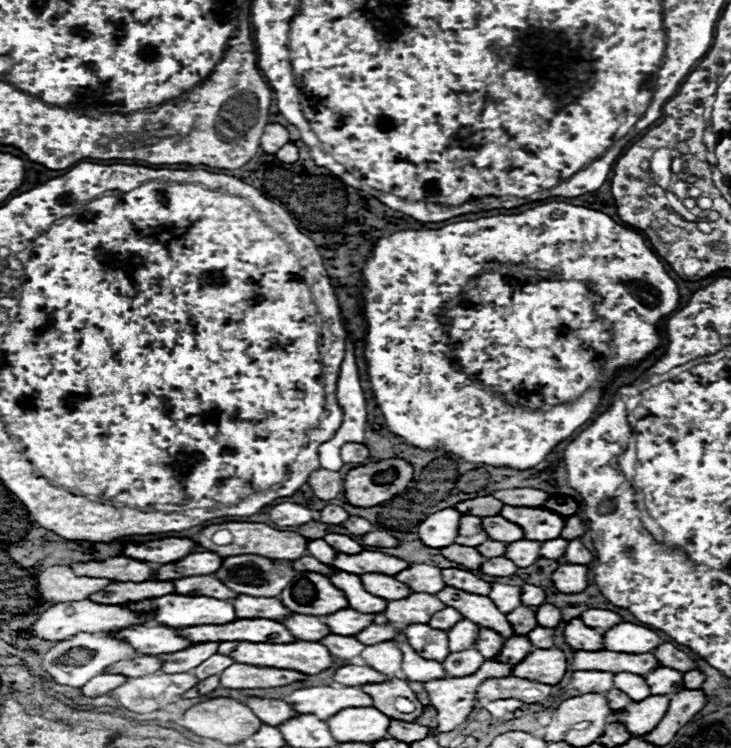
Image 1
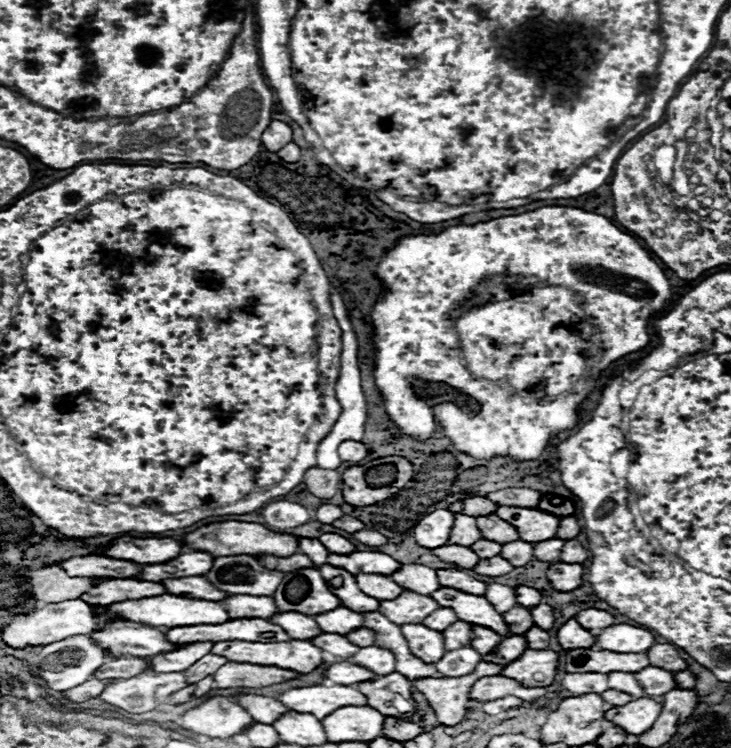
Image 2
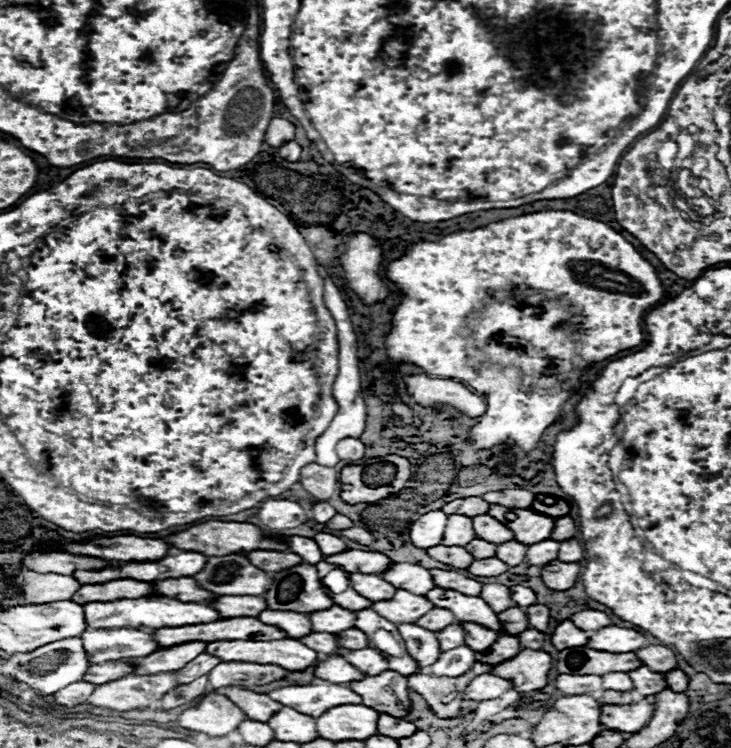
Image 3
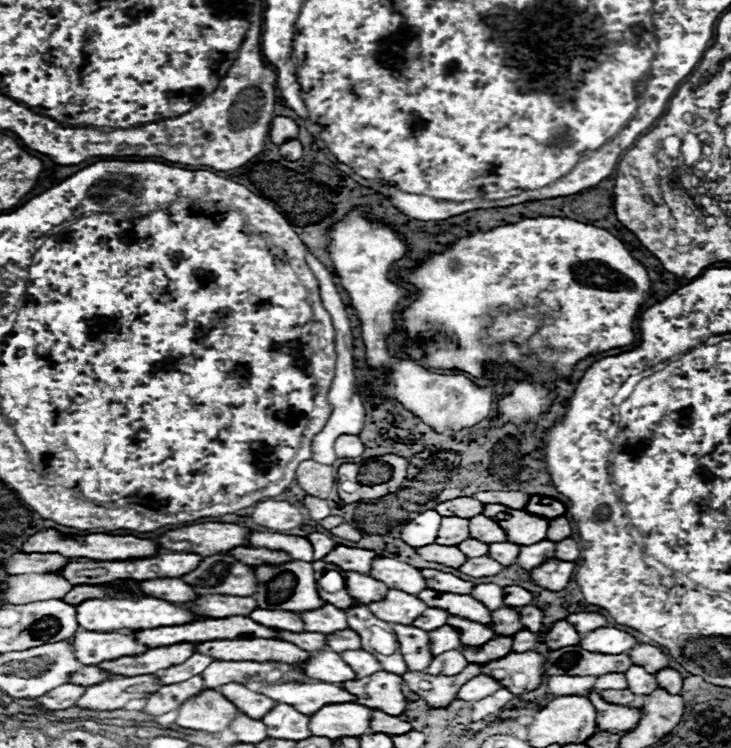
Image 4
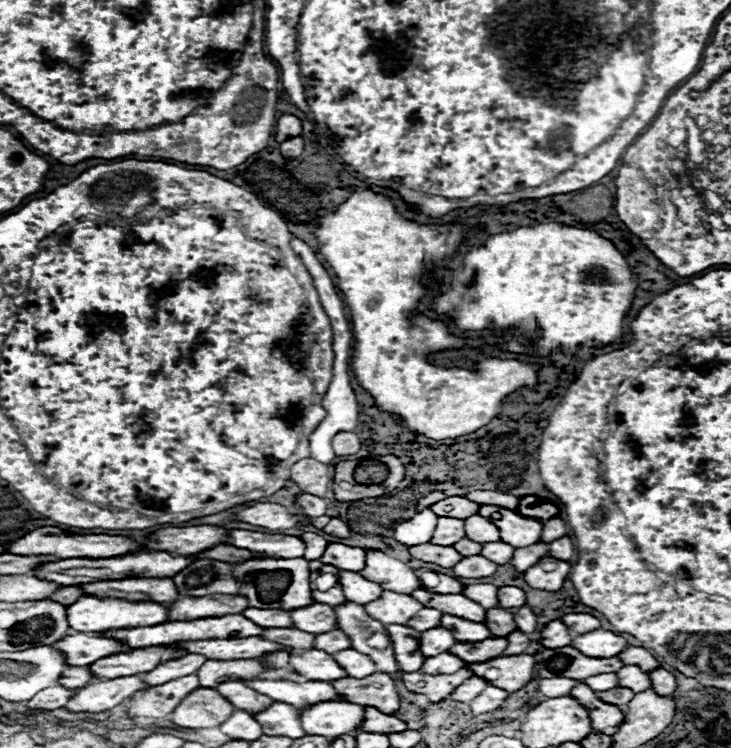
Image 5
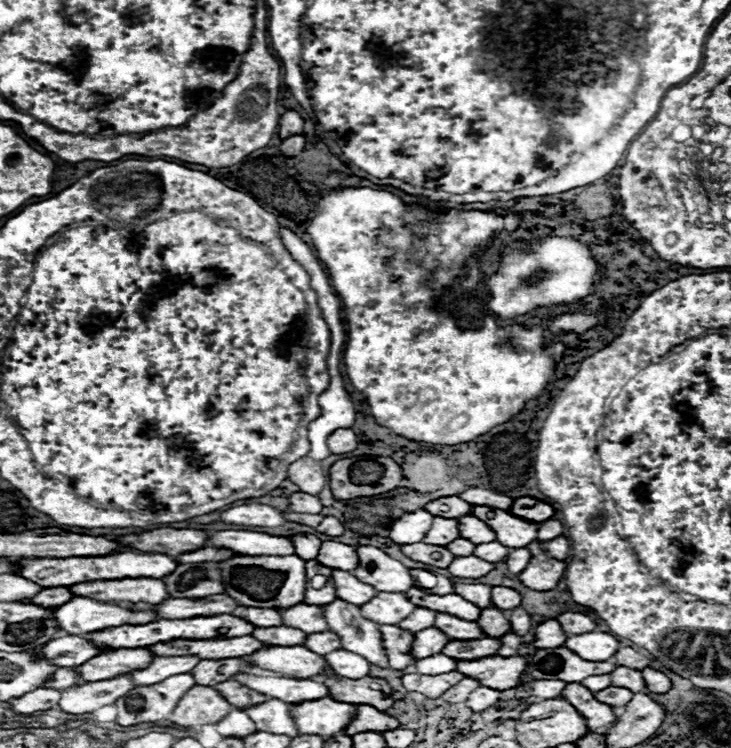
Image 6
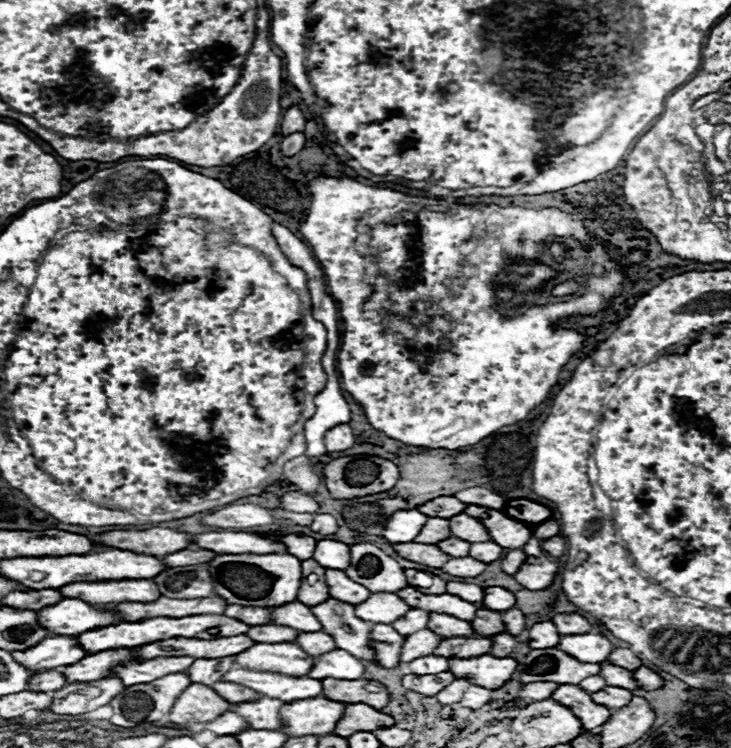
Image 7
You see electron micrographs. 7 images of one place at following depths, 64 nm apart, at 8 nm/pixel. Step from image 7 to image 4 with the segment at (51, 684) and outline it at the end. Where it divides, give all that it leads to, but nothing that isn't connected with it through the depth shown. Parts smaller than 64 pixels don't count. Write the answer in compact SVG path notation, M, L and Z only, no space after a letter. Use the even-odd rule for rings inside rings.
M84 666L80 668L80 672L76 672L76 676L72 676L72 684L84 684L84 686L94 686L94 684L100 684L104 680L112 678L112 674L104 672L102 668L98 666Z

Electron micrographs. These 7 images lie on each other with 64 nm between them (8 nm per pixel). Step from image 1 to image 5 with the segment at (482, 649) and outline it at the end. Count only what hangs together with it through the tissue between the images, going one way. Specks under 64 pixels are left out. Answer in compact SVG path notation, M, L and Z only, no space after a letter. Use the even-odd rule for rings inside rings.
M444 614L442 624L444 628L452 628L452 632L456 634L456 640L468 640L468 642L476 642L476 640L486 640L490 634L490 630L480 624L480 622L470 622L452 614Z

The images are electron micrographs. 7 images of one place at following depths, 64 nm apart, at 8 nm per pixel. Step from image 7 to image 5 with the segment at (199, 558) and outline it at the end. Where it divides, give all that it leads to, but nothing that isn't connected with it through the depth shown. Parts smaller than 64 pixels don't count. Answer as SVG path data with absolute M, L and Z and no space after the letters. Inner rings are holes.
M220 546L220 548L210 548L208 552L196 554L196 558L214 558L214 560L224 560L224 562L246 562L252 558L268 558L264 552L250 552L246 548L236 548L236 546Z

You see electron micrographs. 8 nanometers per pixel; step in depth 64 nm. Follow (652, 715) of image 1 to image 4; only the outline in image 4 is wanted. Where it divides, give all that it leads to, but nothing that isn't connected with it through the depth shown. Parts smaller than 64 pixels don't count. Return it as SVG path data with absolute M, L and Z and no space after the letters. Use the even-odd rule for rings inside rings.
M590 692L588 698L592 704L596 704L596 724L600 730L606 732L628 732L638 726L642 718L640 708L628 708L628 706L618 706L618 704L608 704L600 700L596 692Z

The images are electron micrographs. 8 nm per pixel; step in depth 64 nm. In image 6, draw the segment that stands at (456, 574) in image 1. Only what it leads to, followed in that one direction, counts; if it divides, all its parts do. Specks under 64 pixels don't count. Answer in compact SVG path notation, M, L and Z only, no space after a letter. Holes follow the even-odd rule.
M438 575L438 584L434 588L428 588L426 592L434 592L434 594L452 594L454 592L454 584L446 578L446 576Z

